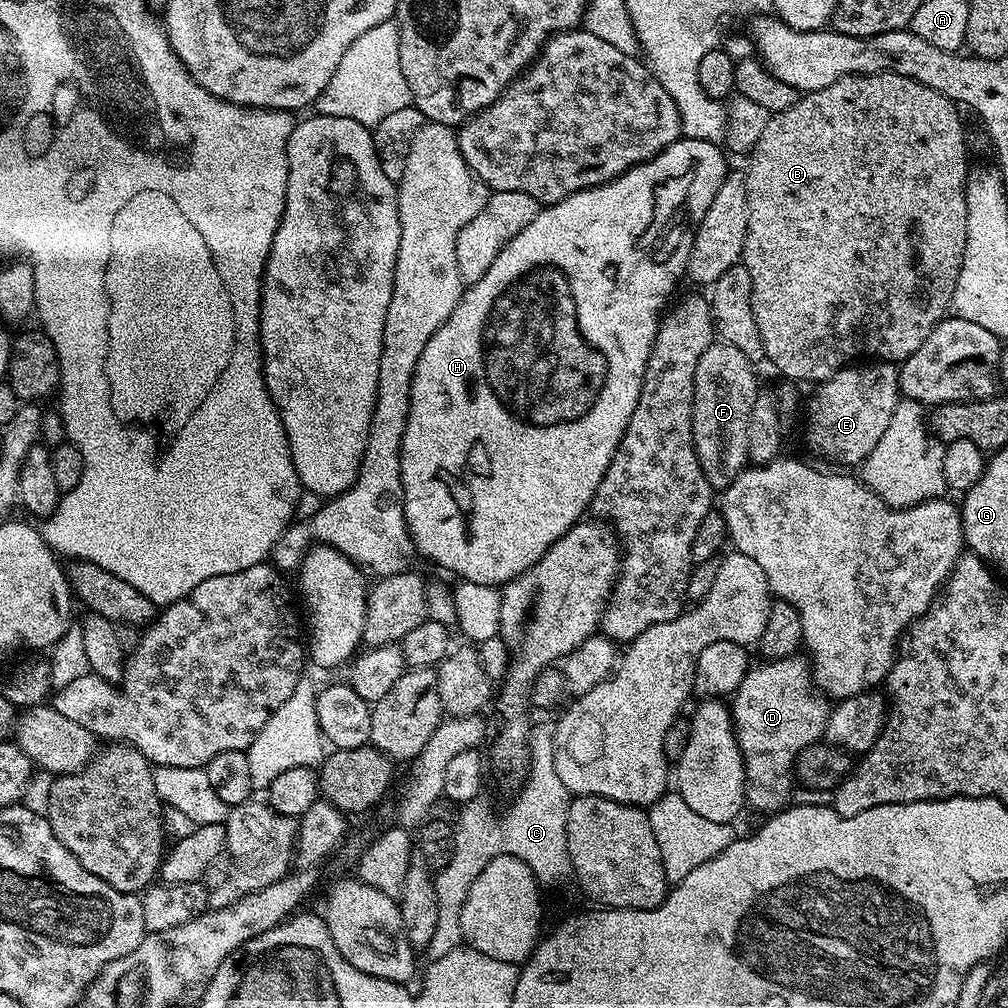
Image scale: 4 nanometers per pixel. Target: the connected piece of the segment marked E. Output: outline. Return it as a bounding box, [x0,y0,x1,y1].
[804,362,902,464]

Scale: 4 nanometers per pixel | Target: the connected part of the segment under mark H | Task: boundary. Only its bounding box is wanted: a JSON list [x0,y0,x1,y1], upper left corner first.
[400,138,730,586]

